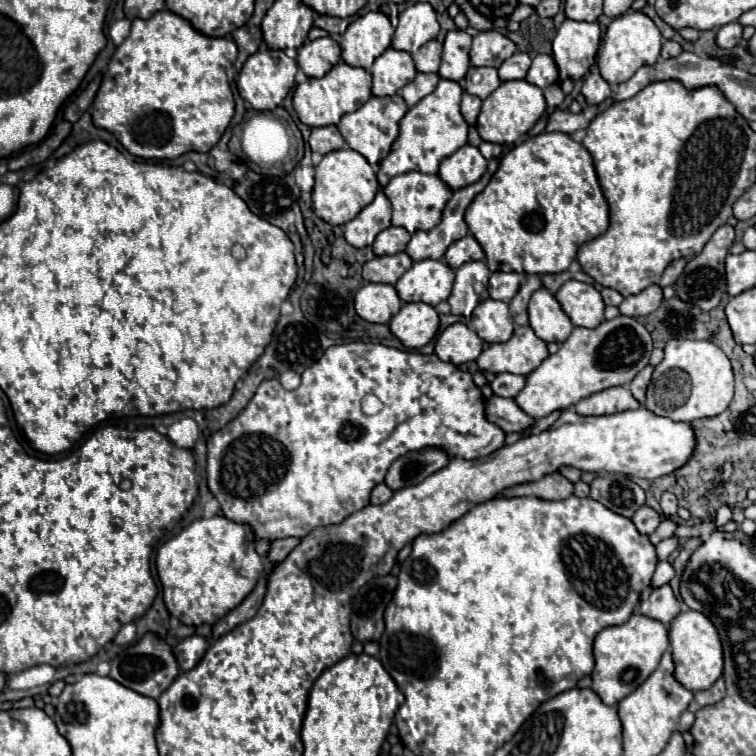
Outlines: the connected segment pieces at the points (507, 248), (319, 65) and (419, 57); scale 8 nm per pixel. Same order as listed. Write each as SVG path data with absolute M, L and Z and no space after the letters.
M540 133L514 145L500 159L500 167L486 189L466 209L466 223L482 245L492 271L526 271L530 275L560 273L576 259L582 243L608 229L608 203L602 195L590 153L566 133Z
M332 37L306 41L298 49L296 63L308 77L324 77L340 61L340 45Z
M428 41L422 45L416 53L412 53L412 59L416 63L416 69L422 73L438 73L440 61L442 61L442 43Z

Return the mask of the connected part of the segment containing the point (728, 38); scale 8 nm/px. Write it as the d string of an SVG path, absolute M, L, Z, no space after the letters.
M728 23L724 27L720 27L720 31L716 33L716 43L722 49L732 49L740 39L742 39L742 25L740 23Z

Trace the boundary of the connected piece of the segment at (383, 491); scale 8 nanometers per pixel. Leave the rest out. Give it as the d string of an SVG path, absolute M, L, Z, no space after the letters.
M380 483L380 485L376 485L376 487L372 489L370 503L372 503L372 505L382 505L382 503L386 503L390 497L392 497L392 491L390 491L384 483Z

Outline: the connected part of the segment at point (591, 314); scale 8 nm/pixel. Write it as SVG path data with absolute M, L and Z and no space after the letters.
M566 281L556 299L560 301L564 313L578 327L598 327L604 321L604 301L594 285L580 281Z

